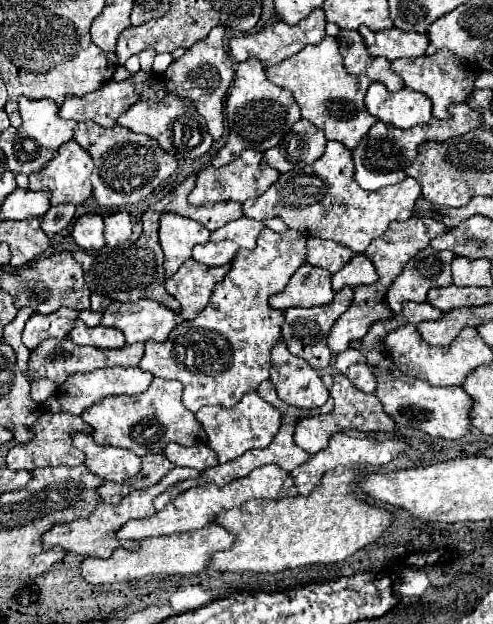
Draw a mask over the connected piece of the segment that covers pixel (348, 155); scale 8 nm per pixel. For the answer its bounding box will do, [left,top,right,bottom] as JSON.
[242,141,420,253]

